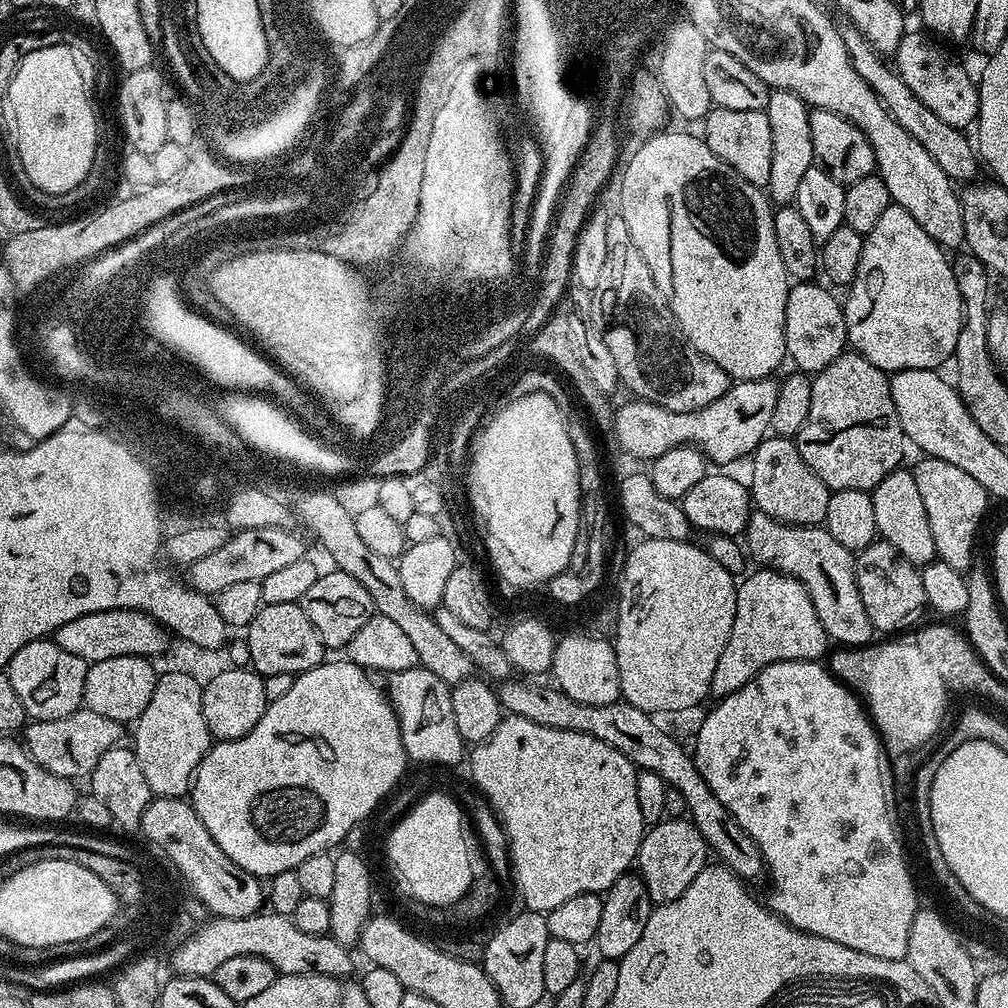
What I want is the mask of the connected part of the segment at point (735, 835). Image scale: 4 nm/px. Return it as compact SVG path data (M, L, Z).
M503 681L498 688L501 707L513 716L528 717L539 725L574 730L578 733L588 733L607 745L614 746L626 758L635 764L637 769L645 772L658 774L668 787L678 790L686 800L688 807L687 815L693 826L704 835L704 841L708 843L709 849L714 853L715 859L729 868L735 876L739 876L745 882L756 880L765 875L764 856L758 850L754 838L738 826L738 822L714 798L710 786L702 778L698 770L693 753L688 752L668 732L663 732L655 724L649 713L638 710L638 706L629 704L627 701L619 700L608 703L606 706L590 706L588 703L574 701L568 695L550 688L542 691L524 682Z

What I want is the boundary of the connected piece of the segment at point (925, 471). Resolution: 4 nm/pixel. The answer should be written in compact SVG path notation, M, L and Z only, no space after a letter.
M924 456L911 469L914 482L918 482L918 494L922 494L922 503L926 505L926 518L930 518L930 530L934 533L936 555L946 566L967 573L974 559L972 551L976 548L976 535L980 532L980 523L988 512L990 497L988 491L950 462L942 462L933 456Z

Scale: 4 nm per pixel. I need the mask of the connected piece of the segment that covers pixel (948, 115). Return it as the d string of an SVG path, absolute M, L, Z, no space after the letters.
M910 30L904 34L894 53L894 67L906 86L910 87L923 105L928 110L933 110L942 122L961 130L967 129L966 126L971 123L973 125L979 117L979 87L964 67L942 52L935 39L923 31L920 32Z

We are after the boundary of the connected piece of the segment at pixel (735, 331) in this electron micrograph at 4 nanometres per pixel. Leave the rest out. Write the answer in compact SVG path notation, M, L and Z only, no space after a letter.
M661 130L661 131L659 131L659 132L657 132L657 133L655 133L655 134L652 134L652 135L649 135L649 136L648 136L648 137L647 137L647 139L645 139L645 140L648 140L648 141L646 141L646 142L645 142L645 144L644 144L644 145L642 145L642 146L641 146L641 148L640 148L640 149L638 149L638 150L637 150L637 152L636 152L636 153L634 153L634 154L633 154L633 156L632 156L632 161L630 161L630 162L629 162L629 164L628 164L628 165L626 165L626 166L625 166L625 168L624 168L624 177L622 177L622 178L621 178L621 180L620 180L620 208L618 208L618 214L619 214L619 216L620 216L620 217L621 217L621 218L623 218L623 219L624 219L624 221L625 221L625 222L626 222L626 230L630 230L630 238L631 238L631 239L632 239L632 241L633 241L633 242L634 242L634 246L638 246L638 254L642 254L642 258L646 258L646 266L650 266L650 274L654 274L654 282L658 282L658 290L662 290L662 294L663 294L663 295L664 295L664 297L665 297L665 298L666 298L666 302L667 302L667 303L668 303L668 305L669 305L669 306L670 306L670 310L671 310L671 311L672 311L672 313L673 313L673 314L674 314L674 318L675 318L675 319L676 319L676 320L677 320L677 322L678 322L678 323L679 323L679 324L680 324L680 328L681 328L681 329L682 329L682 331L683 331L683 332L684 332L684 333L685 333L685 334L686 334L686 338L687 338L687 339L688 339L688 340L689 340L689 341L690 341L690 342L691 342L691 344L692 344L692 345L693 345L693 346L694 346L694 347L695 347L695 348L697 348L697 350L699 350L699 351L700 351L700 353L701 353L701 354L702 354L702 355L703 355L703 356L705 356L705 357L706 357L706 358L710 358L710 362L714 362L714 363L715 363L715 364L717 364L717 365L718 365L718 366L722 366L722 370L726 370L726 374L727 374L727 375L728 375L728 376L731 376L731 377L732 377L732 379L733 379L733 381L736 381L736 382L739 382L739 381L741 381L741 380L767 380L767 379L769 379L769 377L771 377L771 376L772 376L772 375L773 375L773 373L772 373L772 371L774 371L774 370L775 370L775 368L776 368L776 367L778 367L778 366L779 366L779 364L780 364L780 363L782 363L782 362L783 362L783 363L785 363L785 360L786 360L786 357L787 357L787 355L788 355L788 351L787 351L787 350L786 350L786 298L787 298L787 297L788 297L788 290L789 290L789 287L790 287L790 277L789 277L789 275L788 275L788 271L787 271L787 270L786 270L786 266L785 266L785 265L784 265L784 263L783 263L783 262L782 262L782 254L778 254L778 242L777 242L777 241L776 241L776 240L775 240L775 238L774 238L774 222L773 222L773 221L772 221L772 213L773 213L773 211L774 211L774 208L773 208L773 205L772 205L772 204L771 204L771 203L770 203L770 200L769 200L769 197L768 197L768 196L767 196L767 195L765 195L765 193L764 193L764 192L763 192L763 191L761 191L761 189L758 189L758 188L756 188L756 187L755 187L755 186L753 186L753 184L751 184L751 183L750 183L750 182L746 182L746 178L742 178L742 174L738 174L738 173L737 173L737 172L735 172L735 171L734 171L734 170L730 170L730 166L726 166L726 162L722 162L722 158L718 158L718 154L714 154L714 150L710 150L710 146L706 146L706 142L705 142L705 141L704 141L704 140L703 140L703 139L702 139L702 138L701 138L701 137L700 137L700 136L699 136L699 135L696 135L696 136L691 136L691 134L690 134L690 133L688 133L688 132L668 132L668 131L669 131L669 130Z

